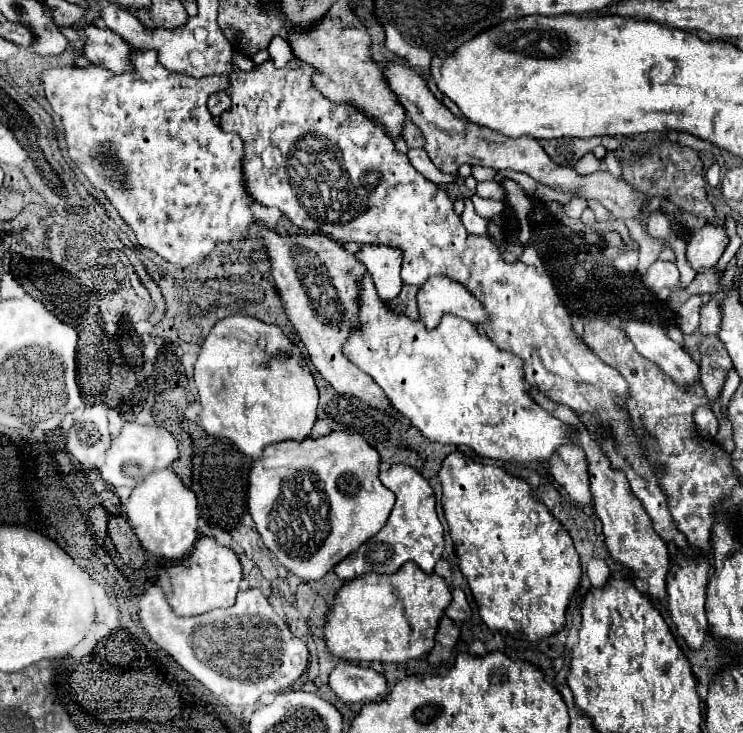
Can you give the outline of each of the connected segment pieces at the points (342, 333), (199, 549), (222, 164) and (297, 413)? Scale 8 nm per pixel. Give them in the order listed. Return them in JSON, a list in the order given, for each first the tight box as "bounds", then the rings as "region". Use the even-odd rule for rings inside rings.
[{"bounds":[261,229,393,415],"region":[[[261,229],[261,235],[267,243],[269,261],[273,269],[271,273],[277,283],[279,297],[303,345],[307,347],[307,353],[315,369],[337,391],[359,397],[367,405],[377,407],[377,411],[385,411],[387,415],[391,415],[393,407],[389,399],[383,395],[383,391],[377,389],[377,383],[361,369],[357,369],[353,363],[349,363],[349,359],[345,359],[341,351],[343,343],[349,337],[349,331],[357,323],[359,279],[361,275],[365,275],[365,265],[355,257],[355,253],[347,253],[341,243],[321,233],[311,237],[283,237],[271,233],[269,229]]]},{"bounds":[157,537,243,617],"region":[[[199,537],[189,555],[179,559],[175,565],[163,567],[157,573],[157,585],[163,589],[167,603],[177,615],[191,617],[219,607],[231,607],[235,603],[241,577],[243,577],[243,565],[233,549],[221,547],[211,537]],[[217,585],[221,585],[223,589],[217,589]]]},{"bounds":[41,51,255,267],"region":[[[131,51],[131,63],[133,63],[133,73],[129,75],[115,75],[109,69],[89,65],[89,67],[53,67],[47,69],[41,75],[41,81],[47,89],[47,101],[51,103],[53,111],[61,117],[63,129],[65,129],[65,141],[69,149],[69,159],[75,163],[75,167],[89,179],[97,191],[103,191],[109,199],[109,203],[119,211],[121,219],[135,231],[137,243],[149,251],[155,251],[163,259],[187,267],[201,263],[215,243],[231,243],[231,241],[241,241],[247,237],[249,227],[255,223],[255,215],[251,213],[251,201],[249,201],[249,191],[243,181],[243,141],[235,133],[223,133],[219,125],[215,125],[209,109],[207,109],[207,97],[215,91],[225,91],[229,87],[229,75],[209,75],[201,79],[193,79],[185,73],[173,73],[161,67],[157,61],[155,51]]]},{"bounds":[193,315,319,459],"region":[[[231,315],[217,321],[201,347],[193,379],[199,389],[199,401],[203,405],[199,415],[201,427],[213,437],[229,439],[247,457],[257,459],[271,443],[287,439],[301,441],[311,435],[319,401],[315,379],[305,365],[299,347],[293,345],[275,325],[265,325],[263,321],[245,315]]]}]

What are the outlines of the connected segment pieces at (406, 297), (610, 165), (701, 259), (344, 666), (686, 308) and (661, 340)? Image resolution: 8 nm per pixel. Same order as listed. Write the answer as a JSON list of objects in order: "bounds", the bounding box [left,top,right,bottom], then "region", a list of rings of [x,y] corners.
[{"bounds":[389,285,419,319],"region":[[[403,285],[401,293],[399,293],[395,299],[391,299],[389,305],[391,305],[395,311],[401,311],[401,313],[409,315],[411,319],[417,319],[417,317],[419,317],[419,315],[417,315],[417,299],[415,299],[417,291],[419,291],[417,285]]]},{"bounds":[603,151,622,177],"region":[[[607,151],[605,158],[603,159],[606,165],[607,171],[613,176],[621,177],[622,171],[619,160],[614,156],[612,151]]]},{"bounds":[687,223,727,271],"region":[[[707,223],[701,231],[691,235],[691,241],[687,243],[687,261],[695,271],[699,267],[711,267],[721,259],[727,245],[727,229],[717,223]]]},{"bounds":[329,663,387,703],"region":[[[339,663],[329,675],[329,687],[347,703],[369,703],[387,695],[385,677],[371,667],[365,669],[357,663]]]},{"bounds":[676,295,703,335],"region":[[[699,295],[689,298],[676,312],[680,317],[680,329],[685,335],[693,334],[700,325],[700,309],[703,305]]]},{"bounds":[621,321,699,383],"region":[[[621,321],[621,331],[631,339],[635,349],[657,363],[675,383],[693,383],[699,377],[697,363],[683,351],[681,345],[671,341],[661,325],[651,325],[643,321]]]}]

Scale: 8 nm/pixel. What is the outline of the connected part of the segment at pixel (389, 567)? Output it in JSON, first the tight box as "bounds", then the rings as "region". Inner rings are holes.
{"bounds":[335,465,443,581],"region":[[[391,465],[379,479],[397,497],[391,517],[375,537],[335,565],[337,577],[351,581],[363,573],[395,573],[407,561],[415,561],[425,573],[433,573],[435,563],[443,555],[443,525],[437,519],[433,489],[421,473],[409,465]]]}

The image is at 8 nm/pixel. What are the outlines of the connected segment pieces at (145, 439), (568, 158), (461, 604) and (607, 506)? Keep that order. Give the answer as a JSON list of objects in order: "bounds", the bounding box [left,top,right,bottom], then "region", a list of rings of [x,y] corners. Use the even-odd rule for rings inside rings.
[{"bounds":[99,423,177,487],"region":[[[125,423],[121,433],[113,439],[111,447],[107,449],[105,455],[105,463],[101,465],[99,473],[103,477],[103,481],[111,487],[119,487],[119,485],[127,485],[127,487],[137,487],[151,471],[155,469],[165,469],[171,467],[171,463],[177,459],[177,441],[175,437],[163,429],[163,427],[145,427],[145,425],[137,425],[137,423]]]},{"bounds":[541,137,601,167],"region":[[[593,137],[593,139],[551,139],[551,141],[541,141],[541,145],[555,163],[573,167],[585,153],[589,153],[589,151],[593,151],[593,147],[601,145],[601,139],[599,137]]]},{"bounds":[445,587,471,623],"region":[[[453,587],[451,593],[453,593],[453,599],[451,599],[445,615],[451,617],[455,623],[463,623],[463,621],[467,621],[471,617],[471,607],[467,603],[467,597],[465,597],[463,589]]]},{"bounds":[529,387,669,597],"region":[[[531,387],[529,393],[533,395],[533,401],[537,405],[541,405],[553,417],[561,419],[563,423],[573,427],[573,431],[579,433],[579,445],[585,451],[585,457],[587,457],[587,463],[589,463],[589,479],[591,479],[591,491],[593,491],[593,509],[595,509],[597,517],[603,523],[603,533],[605,533],[605,539],[607,539],[605,543],[607,543],[609,553],[619,563],[623,563],[625,567],[635,571],[635,575],[639,579],[645,579],[649,583],[649,595],[651,597],[665,597],[667,595],[667,591],[665,591],[665,577],[667,577],[667,571],[669,571],[669,549],[667,549],[667,543],[655,533],[647,511],[641,507],[641,501],[637,501],[635,495],[631,493],[627,477],[621,471],[611,469],[609,457],[603,453],[601,445],[597,443],[597,437],[579,421],[579,417],[569,407],[551,401],[549,397],[545,397],[535,387]]]}]

